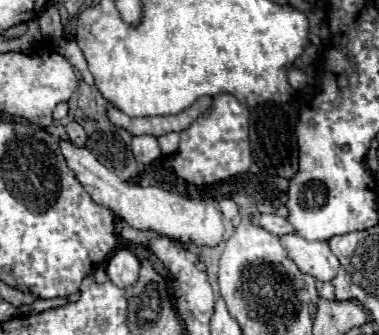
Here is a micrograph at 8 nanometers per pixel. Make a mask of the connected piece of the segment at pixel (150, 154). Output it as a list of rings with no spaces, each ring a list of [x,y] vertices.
[[[134,136],[132,152],[134,152],[134,158],[142,164],[150,164],[162,154],[158,140],[154,136]]]

